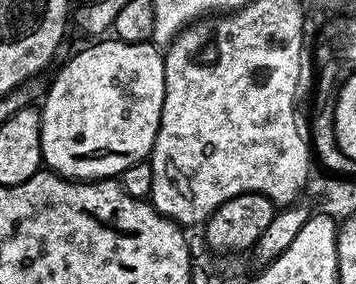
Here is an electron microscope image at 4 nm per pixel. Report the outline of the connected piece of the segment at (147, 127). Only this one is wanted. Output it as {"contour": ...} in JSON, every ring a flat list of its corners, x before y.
{"contour":[[102,38,77,52,57,72,41,110,41,159,59,176,74,180,108,180,120,177,127,166,152,153,165,97,165,57,156,43,128,44]]}

